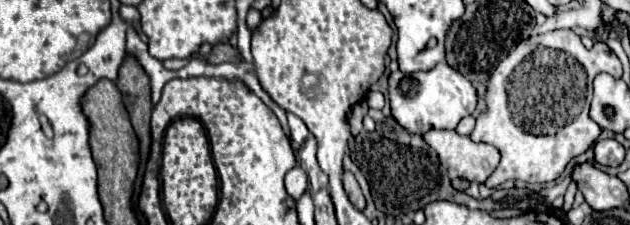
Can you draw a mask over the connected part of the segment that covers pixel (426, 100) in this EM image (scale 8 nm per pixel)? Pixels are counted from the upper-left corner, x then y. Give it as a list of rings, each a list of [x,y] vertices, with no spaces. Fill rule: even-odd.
[[[447,62],[437,64],[429,72],[403,74],[393,72],[389,76],[389,102],[393,118],[411,134],[425,134],[431,128],[453,130],[461,118],[473,114],[477,106],[477,92],[473,84],[455,72]]]

